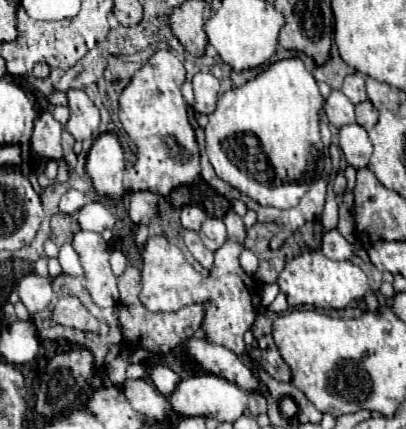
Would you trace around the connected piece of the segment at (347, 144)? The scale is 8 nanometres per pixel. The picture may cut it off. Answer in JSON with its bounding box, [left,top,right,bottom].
[339,124,373,168]

